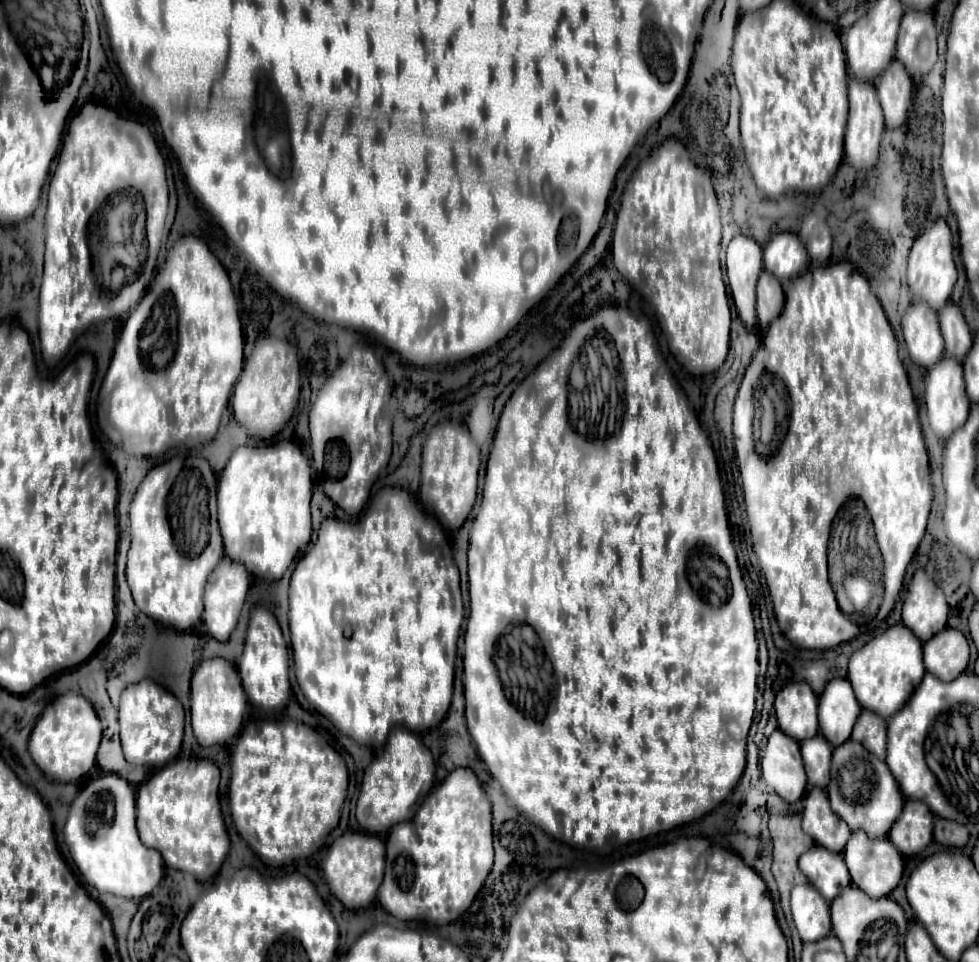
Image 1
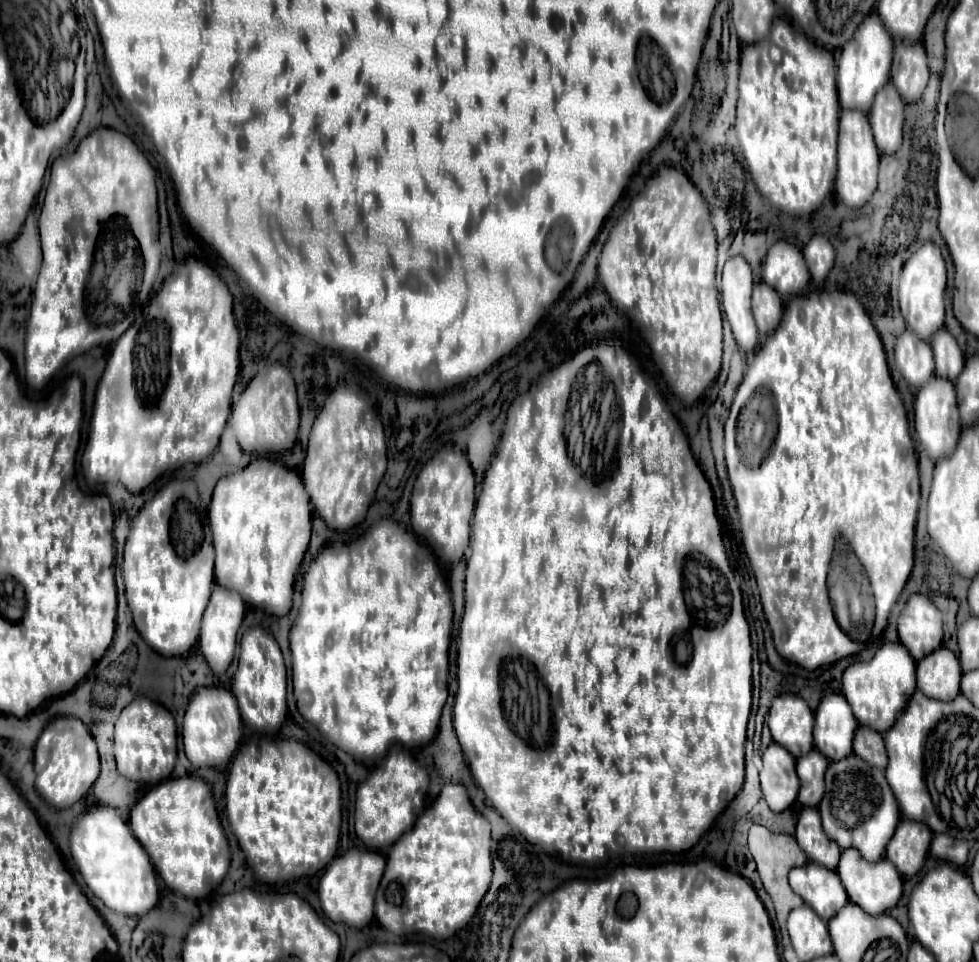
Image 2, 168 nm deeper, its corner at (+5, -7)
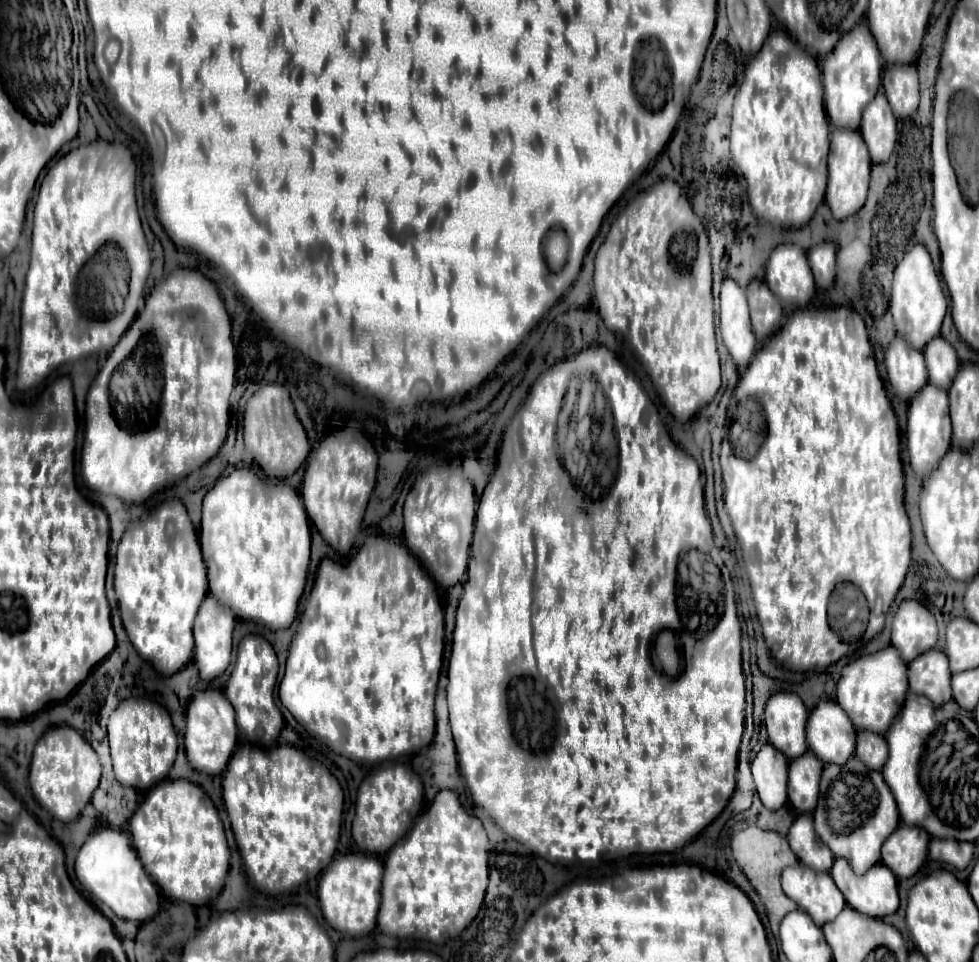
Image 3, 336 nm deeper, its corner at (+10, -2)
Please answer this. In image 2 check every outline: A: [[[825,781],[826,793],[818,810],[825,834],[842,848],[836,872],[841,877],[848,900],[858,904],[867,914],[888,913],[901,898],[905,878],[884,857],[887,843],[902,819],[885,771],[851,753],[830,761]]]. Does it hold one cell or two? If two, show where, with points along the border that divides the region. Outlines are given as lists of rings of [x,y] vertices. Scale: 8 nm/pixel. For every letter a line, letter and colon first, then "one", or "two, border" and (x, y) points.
A: two, border (842, 851), (846, 847), (852, 846), (867, 861), (875, 861), (880, 857), (884, 857)

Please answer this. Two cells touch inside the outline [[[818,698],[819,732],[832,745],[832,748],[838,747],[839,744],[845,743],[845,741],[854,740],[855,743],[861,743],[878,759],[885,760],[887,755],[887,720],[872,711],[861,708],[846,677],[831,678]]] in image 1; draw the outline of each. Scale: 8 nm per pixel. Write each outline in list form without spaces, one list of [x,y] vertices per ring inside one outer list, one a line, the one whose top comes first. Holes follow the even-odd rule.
[[[831,678],[819,698],[819,732],[832,748],[851,740],[851,733],[863,708],[847,678]]]
[[[863,709],[854,724],[851,740],[861,743],[870,753],[878,759],[885,760],[887,755],[887,720],[882,716]]]

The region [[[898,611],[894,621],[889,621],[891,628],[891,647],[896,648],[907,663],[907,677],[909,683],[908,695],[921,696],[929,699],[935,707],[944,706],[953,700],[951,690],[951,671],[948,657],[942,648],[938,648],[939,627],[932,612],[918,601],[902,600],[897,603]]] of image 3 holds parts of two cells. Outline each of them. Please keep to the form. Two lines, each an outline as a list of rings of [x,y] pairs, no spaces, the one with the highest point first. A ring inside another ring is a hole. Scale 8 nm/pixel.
[[[902,600],[897,603],[895,609],[898,606],[898,611],[894,615],[894,621],[889,621],[891,628],[891,647],[896,648],[897,652],[900,652],[900,656],[903,657],[905,663],[910,663],[912,660],[916,660],[916,657],[923,656],[928,651],[938,648],[939,642],[939,627],[937,627],[937,621],[932,615],[932,612],[926,607],[922,606],[918,601]]]
[[[935,648],[907,664],[908,695],[929,699],[935,707],[953,700],[951,671],[942,648]]]

